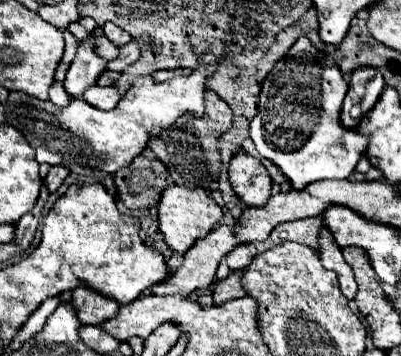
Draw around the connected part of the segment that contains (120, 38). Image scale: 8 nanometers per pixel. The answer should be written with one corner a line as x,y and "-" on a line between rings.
107,21
107,23
103,25
103,31
105,31
105,35
107,35
115,45
119,45
119,47
131,41
131,35
125,33
121,27
117,27
117,25
111,23
111,21

